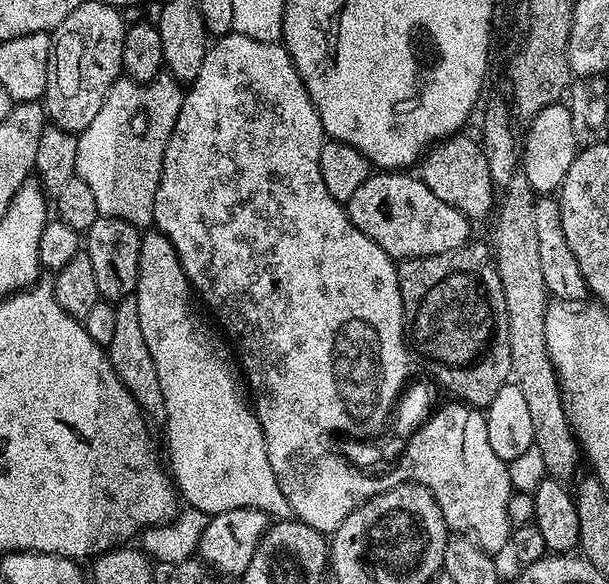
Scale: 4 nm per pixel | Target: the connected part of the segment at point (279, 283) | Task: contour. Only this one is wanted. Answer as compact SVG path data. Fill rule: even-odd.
M231 31L229 34L213 41L212 47L210 51L206 53L206 58L202 63L200 74L189 85L189 88L185 93L182 102L182 112L179 114L178 120L174 124L174 133L171 134L170 142L166 147L166 157L162 159L162 181L158 184L158 193L156 194L156 202L154 203L154 224L158 225L170 237L170 239L174 241L175 248L179 252L180 257L182 257L183 268L187 272L191 285L196 289L197 295L201 297L201 299L203 296L203 298L206 299L207 306L218 315L219 322L226 327L227 333L225 332L225 335L229 337L232 344L232 339L234 339L235 345L233 344L233 347L236 349L236 356L240 361L241 371L248 377L248 384L252 389L253 399L256 401L258 420L261 421L263 430L266 434L267 449L269 450L270 458L274 463L274 470L281 482L282 491L285 492L286 499L289 500L289 507L292 509L293 515L297 517L297 519L304 521L308 526L315 528L317 532L332 534L340 527L340 525L342 525L344 518L348 518L348 514L352 514L352 510L354 508L359 508L365 500L371 500L373 496L378 496L382 492L387 492L389 488L395 488L398 484L423 484L425 488L431 488L434 491L434 497L444 514L447 525L449 525L455 533L469 534L475 541L477 541L478 545L480 545L485 552L491 554L499 552L501 548L511 540L512 525L510 526L510 521L512 521L512 515L509 512L509 504L512 501L511 469L508 467L507 461L502 460L501 457L494 452L493 442L489 438L489 426L486 424L485 415L483 415L479 409L465 402L450 402L454 404L446 405L443 403L441 407L434 412L430 419L426 421L426 424L420 426L418 432L411 437L407 443L405 452L402 453L397 463L390 468L392 470L387 476L372 476L376 474L371 474L369 471L355 466L351 461L350 465L349 462L346 461L345 454L342 453L341 446L338 445L338 439L340 439L345 432L356 431L358 424L366 423L368 427L374 428L377 424L384 423L386 415L388 415L388 417L391 415L396 401L402 394L403 389L406 388L408 384L408 377L406 378L406 375L410 372L410 352L406 349L406 340L408 344L408 308L406 312L407 301L404 299L399 265L395 263L391 256L385 252L376 241L372 238L368 238L354 223L352 223L349 213L346 212L343 201L337 200L330 193L328 186L325 185L324 174L321 170L320 156L322 154L322 147L326 144L328 139L326 129L323 127L322 115L318 112L318 108L314 104L314 99L311 98L310 91L306 88L305 81L302 80L302 75L295 64L294 57L290 54L289 48L278 42L257 40L251 36L244 36L240 32Z

